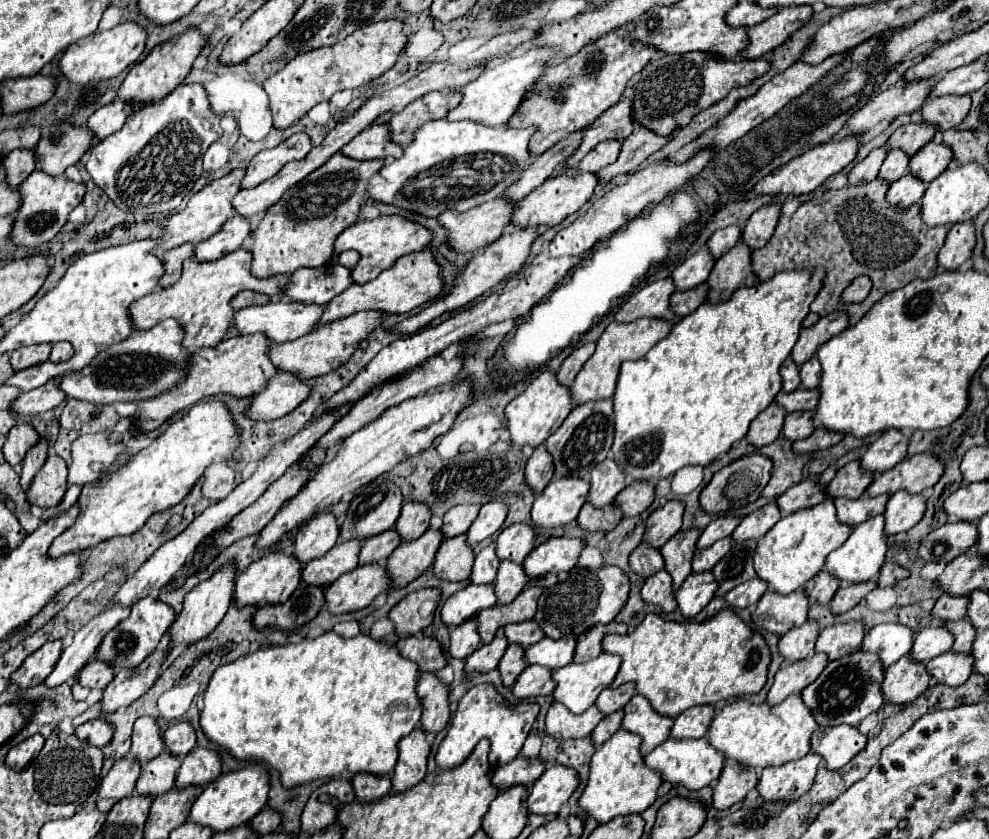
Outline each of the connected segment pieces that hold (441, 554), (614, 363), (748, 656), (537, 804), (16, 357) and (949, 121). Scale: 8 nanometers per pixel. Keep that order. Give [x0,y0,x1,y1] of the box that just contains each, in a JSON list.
[[432,535,476,581],[572,317,674,405],[602,609,770,717],[528,765,580,815],[10,345,52,371],[922,95,970,131]]

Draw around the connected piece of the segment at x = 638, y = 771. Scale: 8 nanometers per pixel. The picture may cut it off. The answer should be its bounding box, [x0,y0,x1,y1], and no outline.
[580,729,662,823]

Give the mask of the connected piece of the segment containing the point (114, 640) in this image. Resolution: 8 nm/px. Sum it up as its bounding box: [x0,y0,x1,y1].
[96,597,176,669]

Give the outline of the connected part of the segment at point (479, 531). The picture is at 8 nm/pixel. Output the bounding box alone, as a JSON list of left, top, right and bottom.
[466,501,508,545]

